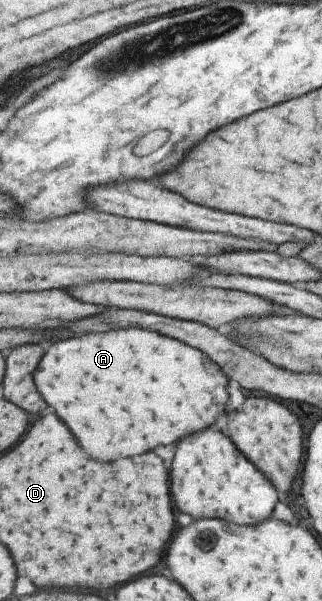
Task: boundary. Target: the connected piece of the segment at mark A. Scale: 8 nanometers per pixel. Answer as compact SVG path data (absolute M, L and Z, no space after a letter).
M148 329L90 333L51 343L34 374L41 393L49 399L49 405L57 409L61 419L73 427L73 433L81 439L81 447L89 451L89 457L117 461L147 453L159 445L179 443L187 435L207 430L217 421L219 413L225 413L229 405L228 375L200 349Z

